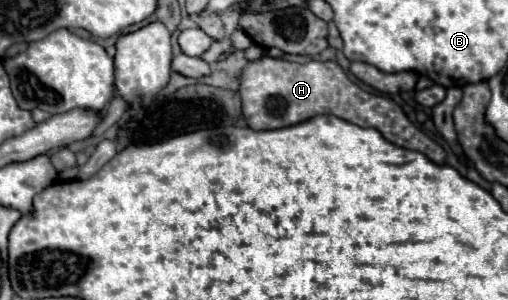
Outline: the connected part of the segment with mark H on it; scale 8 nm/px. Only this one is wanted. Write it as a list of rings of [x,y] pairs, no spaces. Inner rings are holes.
[[[262,56],[260,60],[250,62],[242,72],[242,114],[252,130],[276,130],[310,120],[318,114],[332,114],[356,126],[376,128],[388,142],[400,148],[422,152],[434,164],[446,164],[444,148],[418,130],[394,100],[362,90],[334,60],[310,60],[306,64],[298,64]]]

